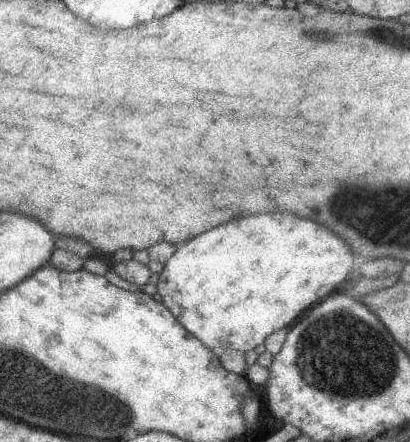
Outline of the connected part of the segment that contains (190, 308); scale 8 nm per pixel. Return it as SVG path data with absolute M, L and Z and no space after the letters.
M259 214L221 224L182 244L164 264L156 284L169 312L195 338L214 351L246 353L276 330L290 327L312 305L338 291L355 275L357 258L335 232L295 214Z

